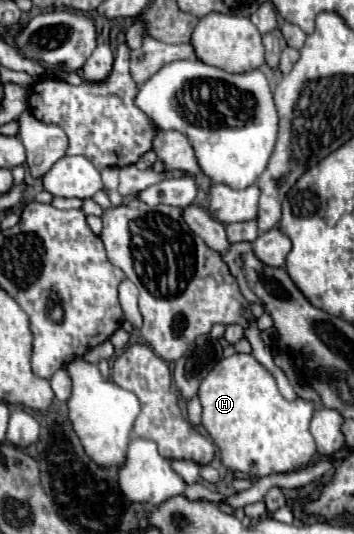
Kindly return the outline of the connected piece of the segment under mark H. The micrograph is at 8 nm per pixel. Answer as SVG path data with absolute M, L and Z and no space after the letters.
M233 354L217 362L217 366L209 372L209 376L199 386L199 400L203 406L203 426L217 444L221 452L221 462L237 472L253 474L257 478L281 472L293 472L311 462L315 458L315 440L309 432L309 422L315 412L315 402L311 400L287 400L277 388L271 372L255 360L253 354Z

